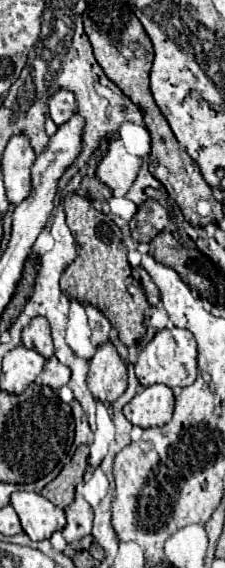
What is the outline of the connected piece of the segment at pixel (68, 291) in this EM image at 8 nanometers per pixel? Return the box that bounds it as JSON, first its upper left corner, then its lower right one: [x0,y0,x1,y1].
[61,194,151,348]

